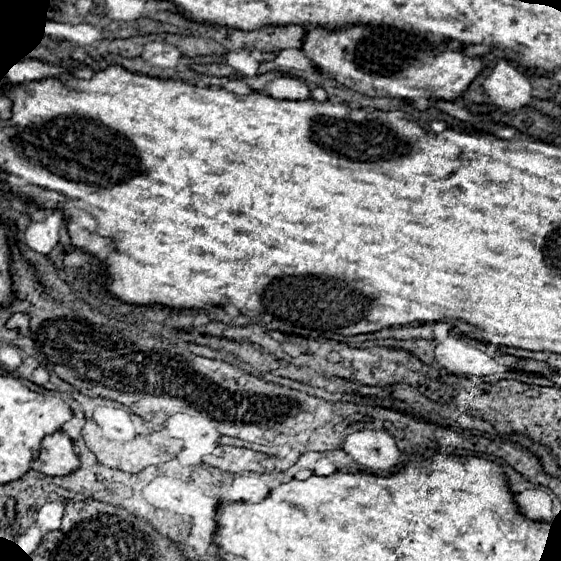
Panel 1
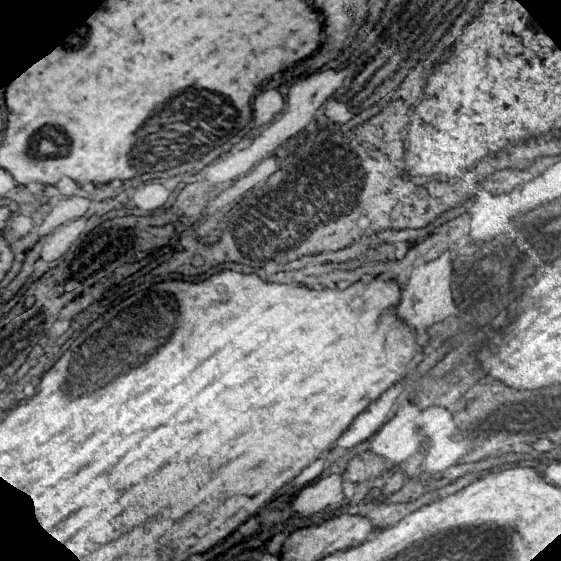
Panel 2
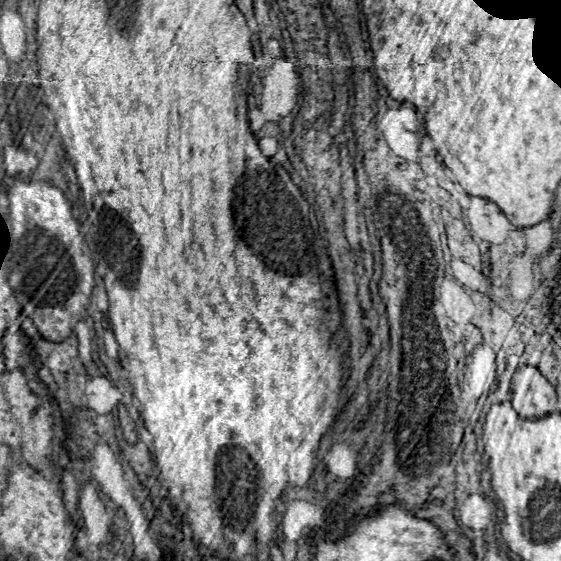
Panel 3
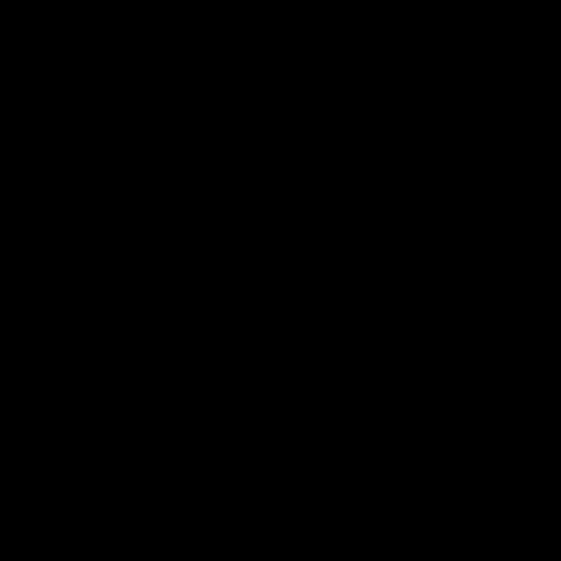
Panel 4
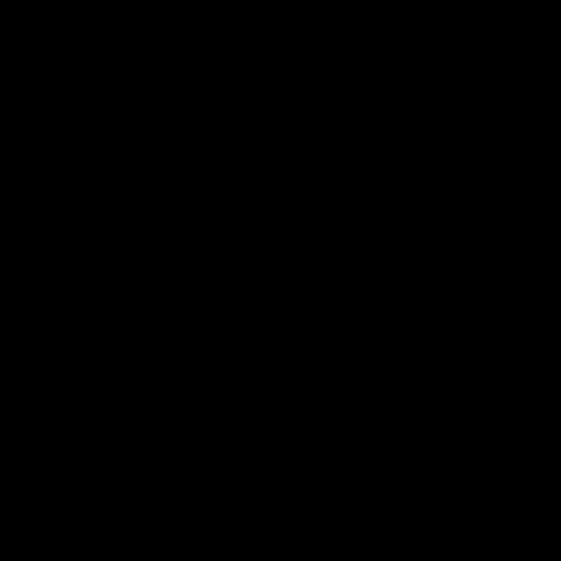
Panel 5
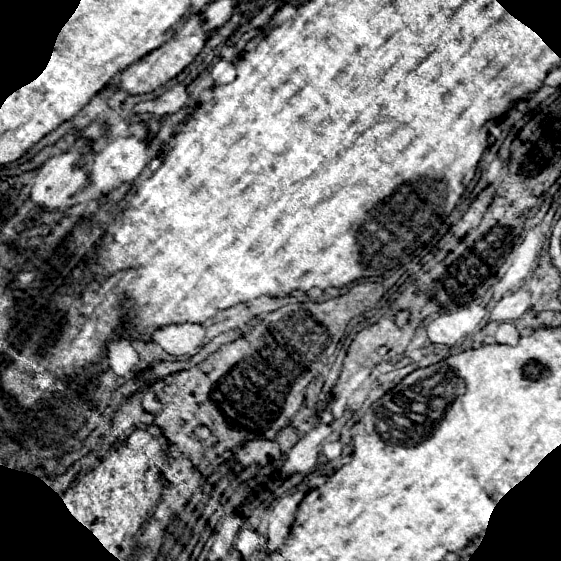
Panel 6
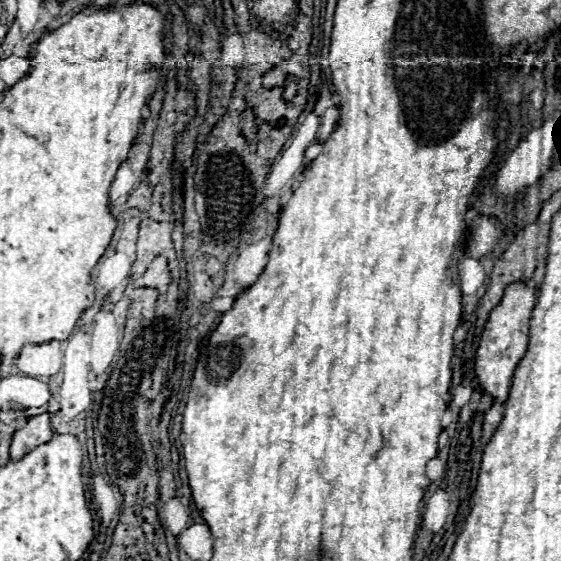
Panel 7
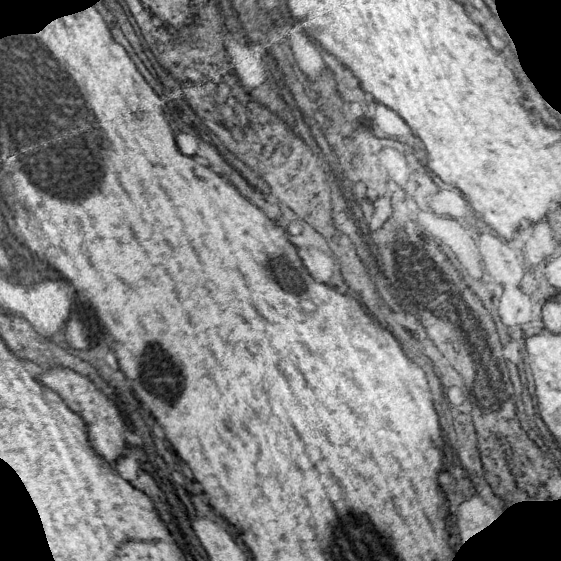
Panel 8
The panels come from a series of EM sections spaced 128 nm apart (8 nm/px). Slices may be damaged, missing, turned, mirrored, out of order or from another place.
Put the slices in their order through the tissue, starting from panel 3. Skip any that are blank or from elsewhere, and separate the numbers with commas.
3, 1, 8, 7, 6, 2

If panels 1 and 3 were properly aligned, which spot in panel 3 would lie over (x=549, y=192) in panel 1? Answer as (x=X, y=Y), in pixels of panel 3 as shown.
(x=89, y=88)

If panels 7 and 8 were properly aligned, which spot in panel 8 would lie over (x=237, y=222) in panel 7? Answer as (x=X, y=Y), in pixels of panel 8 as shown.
(x=302, y=216)

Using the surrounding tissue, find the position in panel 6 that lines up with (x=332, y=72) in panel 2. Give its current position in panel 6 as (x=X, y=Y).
(x=279, y=486)

